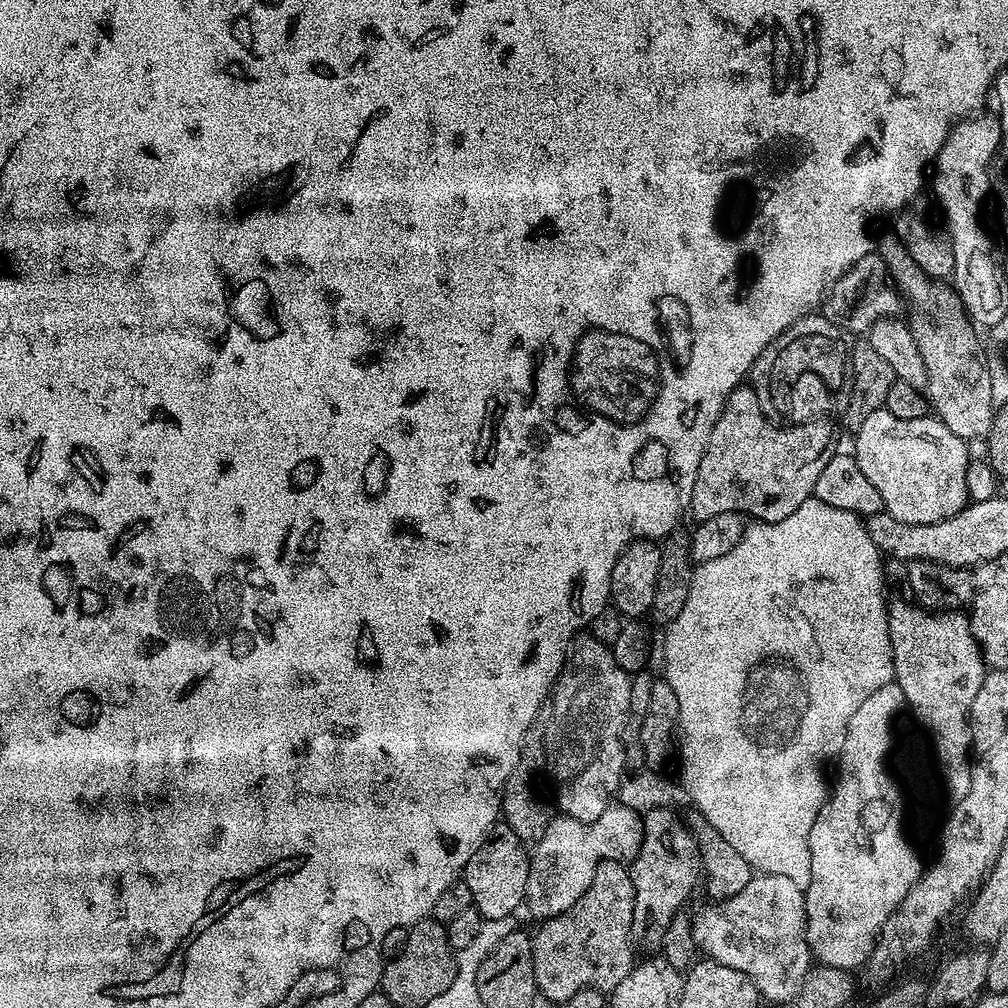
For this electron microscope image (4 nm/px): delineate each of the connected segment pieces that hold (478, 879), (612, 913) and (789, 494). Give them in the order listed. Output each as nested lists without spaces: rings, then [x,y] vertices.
[[[509,830],[499,832],[485,840],[482,847],[473,854],[462,877],[463,883],[468,884],[473,894],[472,903],[476,911],[485,920],[507,920],[515,917],[520,903],[523,905],[528,895],[529,849],[518,838],[518,834]]]
[[[604,860],[596,868],[596,873],[586,894],[582,894],[582,898],[578,898],[578,902],[574,902],[574,906],[570,910],[566,910],[560,916],[553,916],[540,928],[540,933],[535,933],[532,949],[534,950],[534,966],[531,968],[531,975],[536,975],[534,977],[534,983],[538,989],[539,995],[541,997],[545,996],[548,1000],[553,1000],[556,1004],[564,1004],[569,1000],[569,1002],[575,1001],[576,995],[579,992],[585,990],[599,990],[605,994],[612,991],[613,988],[618,986],[620,982],[628,974],[630,974],[632,968],[634,967],[634,959],[632,960],[632,940],[634,944],[634,925],[636,923],[636,887],[632,881],[632,873],[627,867],[619,860]]]
[[[747,386],[733,389],[719,413],[716,429],[708,440],[708,448],[700,463],[696,494],[692,497],[691,515],[700,516],[699,519],[705,521],[712,516],[738,512],[745,517],[752,516],[748,518],[753,521],[766,524],[777,524],[790,518],[790,514],[794,514],[794,510],[798,510],[802,502],[813,499],[818,478],[832,461],[832,428],[828,424],[831,423],[821,418],[811,424],[777,426],[769,421],[761,410],[760,396],[757,393],[752,393]]]

